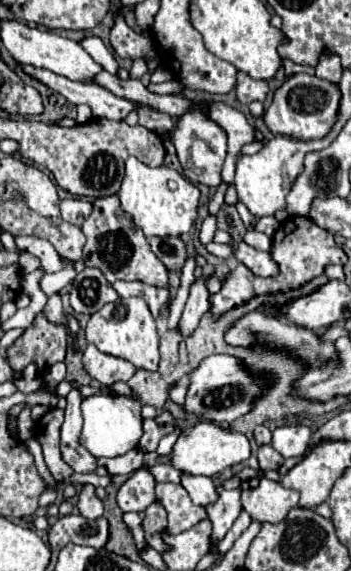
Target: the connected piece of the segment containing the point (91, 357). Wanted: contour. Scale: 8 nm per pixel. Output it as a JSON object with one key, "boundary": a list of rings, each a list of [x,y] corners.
{"boundary":[[[87,347],[83,353],[83,365],[91,377],[95,377],[101,385],[109,387],[117,381],[129,381],[135,375],[135,365],[125,359],[101,353],[97,347]]]}

